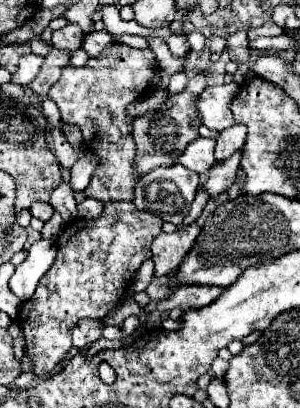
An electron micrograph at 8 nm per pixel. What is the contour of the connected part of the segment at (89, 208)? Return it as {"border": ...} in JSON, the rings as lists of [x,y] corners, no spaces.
{"border":[[[85,199],[77,207],[79,207],[79,217],[81,219],[97,219],[103,211],[103,203],[97,201],[97,199]]]}

